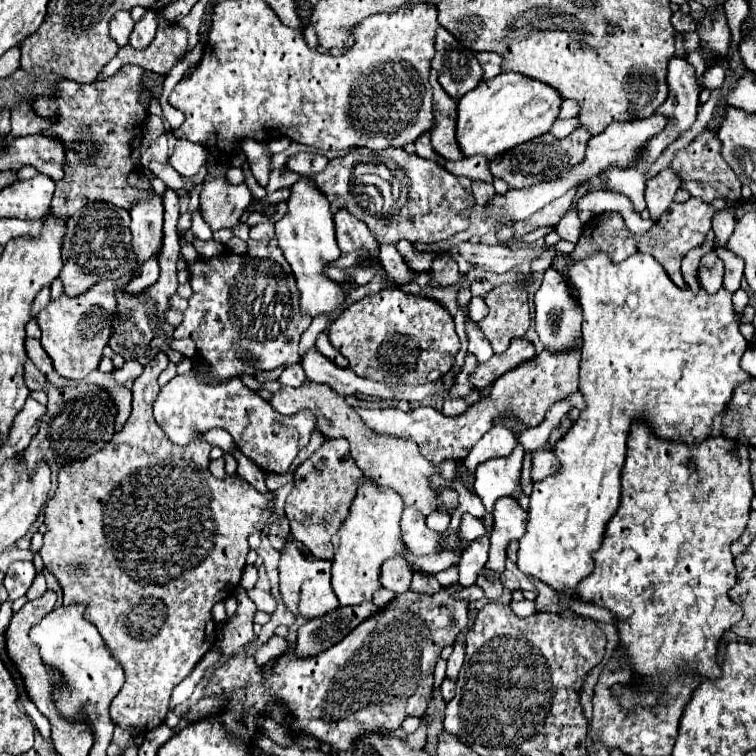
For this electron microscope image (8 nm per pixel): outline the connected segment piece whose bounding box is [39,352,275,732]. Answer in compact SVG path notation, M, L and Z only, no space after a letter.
M159 352L143 370L141 378L137 378L137 382L133 384L131 392L133 392L133 412L129 416L129 420L125 422L123 430L119 430L111 440L109 446L105 446L105 450L99 450L97 454L93 454L93 458L83 458L81 462L71 462L69 466L63 466L57 476L59 476L59 486L55 490L55 496L47 502L45 506L45 524L47 524L47 532L43 536L43 548L41 548L41 558L45 564L45 570L51 572L61 590L63 590L63 604L79 604L85 602L87 604L87 618L97 626L99 634L105 638L109 650L113 650L111 654L121 662L123 670L125 670L125 686L121 688L121 692L117 694L117 698L111 702L111 718L115 724L119 724L123 730L139 730L139 732L147 732L157 728L159 724L163 724L167 710L169 710L169 698L171 698L171 690L195 668L195 664L215 646L217 642L217 624L211 616L211 608L233 596L233 592L237 590L237 584L241 580L243 568L245 568L245 556L249 552L249 542L247 538L255 532L261 532L267 524L267 520L273 514L273 506L275 506L275 492L267 492L261 494L257 492L249 482L241 480L239 476L227 476L225 480L217 480L213 478L213 474L209 472L209 456L207 456L207 444L199 440L199 436L195 440L191 440L185 448L175 446L173 442L169 442L169 438L165 436L165 432L157 426L157 422L153 420L153 402L159 394L159 384L157 384L157 376L167 368L169 360L163 352Z

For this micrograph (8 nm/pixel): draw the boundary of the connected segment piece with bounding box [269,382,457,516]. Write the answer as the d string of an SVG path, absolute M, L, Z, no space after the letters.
M309 382L309 384L303 384L301 388L283 386L269 400L269 404L283 416L293 416L301 410L313 412L313 416L317 418L317 422L315 422L317 432L321 432L325 438L345 438L345 440L349 440L351 456L353 456L355 464L361 468L361 472L367 474L369 478L373 478L375 482L397 490L401 494L403 502L405 502L405 508L417 508L417 510L421 510L423 516L437 510L435 508L437 492L429 488L429 476L433 472L439 472L445 478L455 478L457 476L457 472L455 472L457 462L455 460L447 460L447 462L443 462L441 468L437 468L421 456L417 444L411 438L393 438L393 436L385 436L385 434L377 434L377 432L369 430L365 426L365 422L361 420L361 416L345 402L345 396L337 394L327 384Z

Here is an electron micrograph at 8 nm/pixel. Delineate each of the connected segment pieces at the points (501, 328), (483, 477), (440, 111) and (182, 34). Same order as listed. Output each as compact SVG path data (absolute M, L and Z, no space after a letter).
M529 274L521 284L499 284L493 290L489 290L483 298L489 306L489 314L481 322L477 322L477 326L491 342L495 354L503 354L513 338L521 338L529 330L529 280L533 280L533 274Z
M517 444L515 452L509 458L499 460L487 460L481 466L477 466L475 472L475 492L483 500L487 508L487 516L483 518L485 524L493 522L493 504L497 498L509 496L513 492L519 492L521 508L529 510L529 496L519 490L519 478L521 478L521 460L523 460L523 448Z
M431 70L429 82L433 86L433 114L435 128L431 130L431 144L437 154L445 160L461 160L461 152L457 150L455 126L457 126L457 100L449 98L441 84L437 82L437 72Z
M157 12L157 34L149 48L135 50L131 46L119 48L117 56L101 68L101 74L97 74L97 80L105 80L113 76L123 64L137 64L147 72L155 72L161 76L167 76L171 68L183 60L187 54L187 30L181 24L165 20L163 12Z

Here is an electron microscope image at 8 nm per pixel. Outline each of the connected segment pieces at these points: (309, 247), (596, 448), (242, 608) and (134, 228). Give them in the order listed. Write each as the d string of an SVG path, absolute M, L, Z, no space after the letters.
M301 178L297 184L291 186L291 198L287 204L289 214L275 222L275 230L279 246L293 270L297 288L301 292L301 312L311 318L319 314L331 314L335 308L339 308L339 304L343 304L345 292L325 272L331 262L341 256L341 250L335 242L335 224L329 212L329 202L309 178Z
M597 252L591 258L585 258L581 262L575 262L575 264L569 264L567 272L569 272L573 284L579 290L579 300L581 300L581 308L583 308L583 330L581 330L581 334L583 334L583 348L581 348L581 364L579 364L581 366L579 392L583 394L583 398L587 402L587 408L581 412L579 420L565 434L565 438L561 438L555 444L555 454L561 460L561 472L557 472L551 478L541 480L541 482L537 482L533 486L531 510L529 510L531 522L527 524L525 536L519 540L517 566L519 566L519 570L523 574L533 576L533 578L545 582L553 590L577 596L577 590L575 590L577 584L581 582L581 578L589 576L593 572L593 568L595 568L595 562L593 562L591 554L597 552L597 548L601 546L605 526L607 526L607 522L611 520L611 516L619 508L619 500L621 500L621 468L623 468L623 462L625 462L625 442L627 442L629 426L631 426L633 418L645 420L651 426L651 430L659 438L663 438L663 440L685 442L685 444L699 444L705 438L709 438L709 434L711 434L711 420L713 420L715 414L719 414L727 406L727 402L733 396L733 388L737 384L749 380L751 376L745 370L741 370L741 366L739 366L739 360L741 360L743 352L747 350L747 340L741 336L739 324L737 324L737 316L733 314L733 302L731 302L733 294L729 294L725 288L721 288L717 294L707 294L705 290L699 290L699 294L693 294L691 288L679 288L679 286L675 286L669 280L667 272L659 266L659 262L653 256L649 256L649 254L635 254L635 256L627 258L621 264L613 264L609 258L605 258L603 252Z
M237 590L235 598L237 598L237 604L239 604L237 614L225 626L223 640L217 642L217 646L215 646L215 650L221 652L221 654L225 654L225 656L237 654L249 642L253 642L256 639L253 629L253 616L257 612L257 606L249 600L249 596L245 594L245 590Z
M157 194L149 200L141 200L133 206L131 214L131 232L133 248L137 254L139 266L149 260L153 254L159 254L163 240L163 204Z

